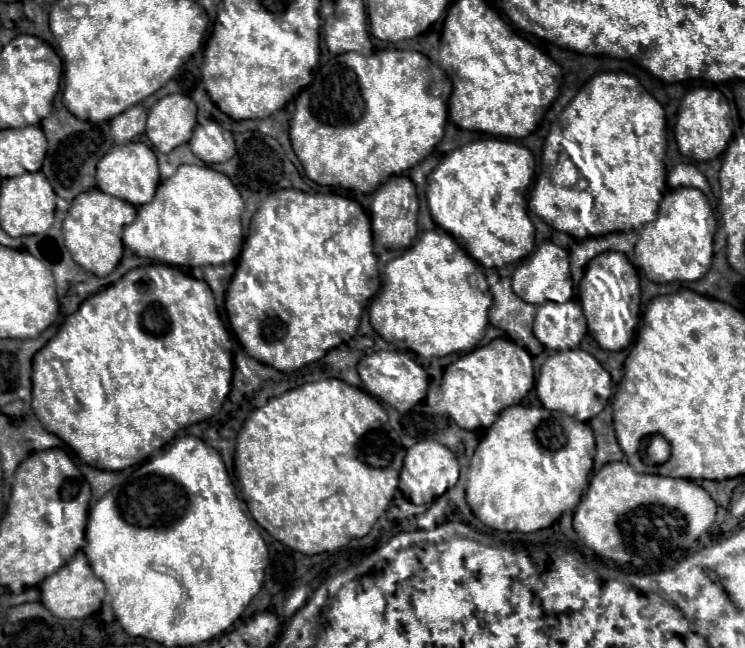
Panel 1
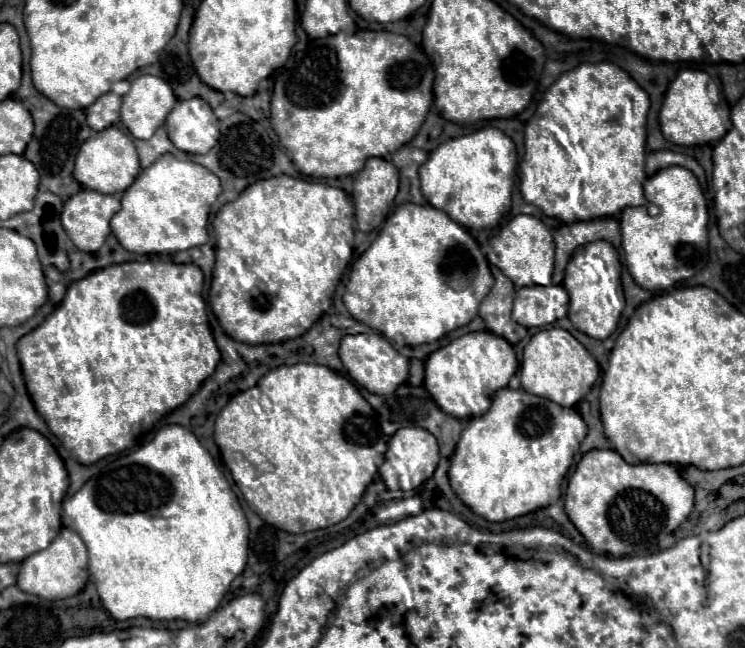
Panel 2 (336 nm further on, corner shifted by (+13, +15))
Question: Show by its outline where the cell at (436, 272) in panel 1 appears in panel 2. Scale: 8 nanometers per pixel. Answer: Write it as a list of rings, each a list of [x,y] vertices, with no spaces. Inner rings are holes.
[[[405,203],[395,209],[371,247],[353,263],[343,303],[357,321],[383,333],[389,341],[397,345],[421,345],[467,325],[477,315],[491,285],[493,275],[489,263],[465,227],[431,205]]]

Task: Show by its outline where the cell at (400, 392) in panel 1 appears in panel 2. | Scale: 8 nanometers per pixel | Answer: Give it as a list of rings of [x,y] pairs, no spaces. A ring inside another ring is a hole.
[[[363,333],[363,335],[345,335],[339,347],[339,357],[349,373],[349,377],[377,395],[391,395],[399,385],[403,385],[409,377],[409,359],[391,347],[391,343],[379,333]]]

